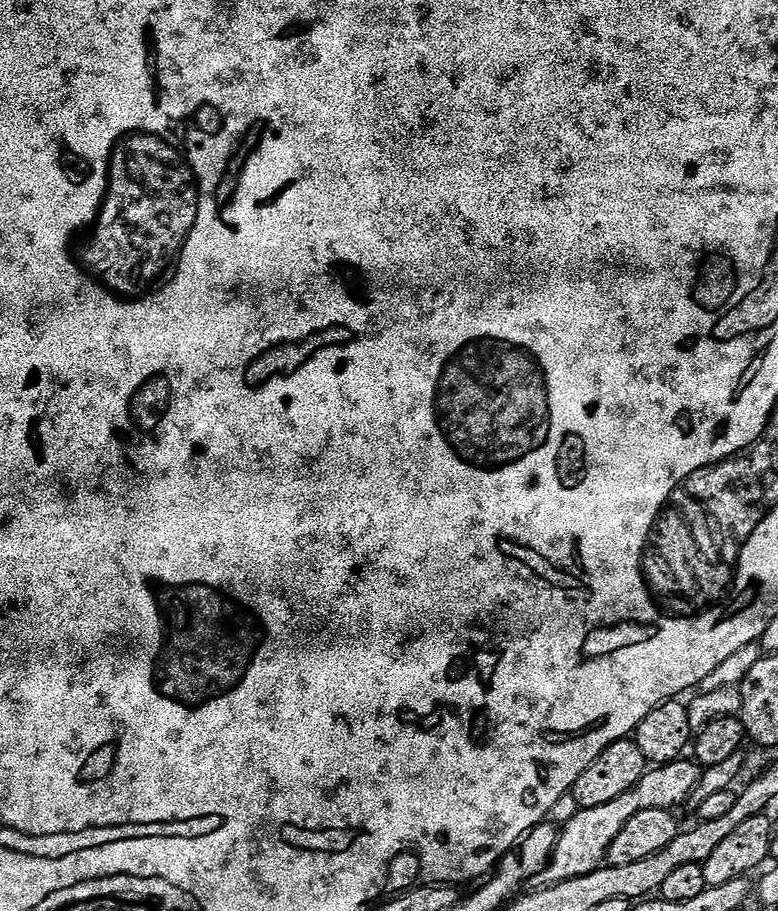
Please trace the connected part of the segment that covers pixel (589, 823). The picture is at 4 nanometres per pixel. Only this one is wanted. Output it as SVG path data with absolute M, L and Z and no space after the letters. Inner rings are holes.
M681 758L645 772L644 777L619 798L614 798L602 806L580 809L578 814L574 814L574 818L570 818L570 822L566 822L559 829L552 858L536 876L532 877L531 887L545 888L551 884L566 882L570 878L582 878L582 874L590 874L601 867L607 861L614 838L618 838L618 830L622 830L622 826L626 826L626 822L634 818L634 814L651 808L676 810L679 804L683 805L687 801L700 774L701 769L691 759Z

